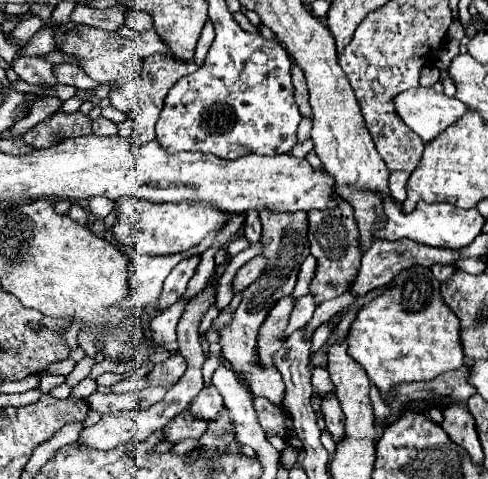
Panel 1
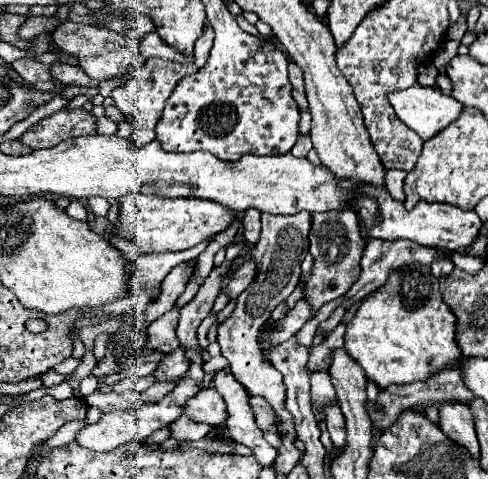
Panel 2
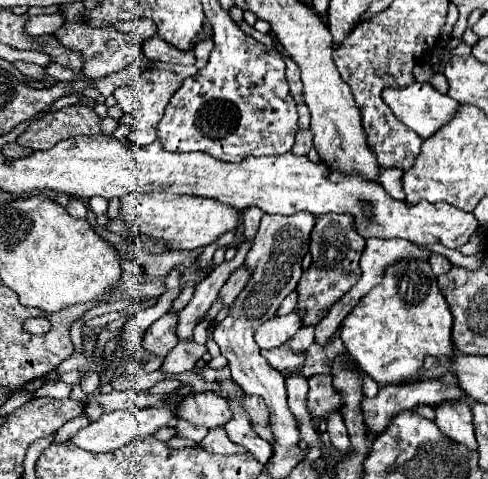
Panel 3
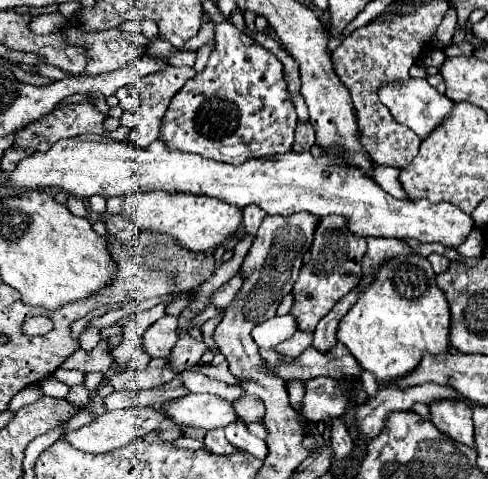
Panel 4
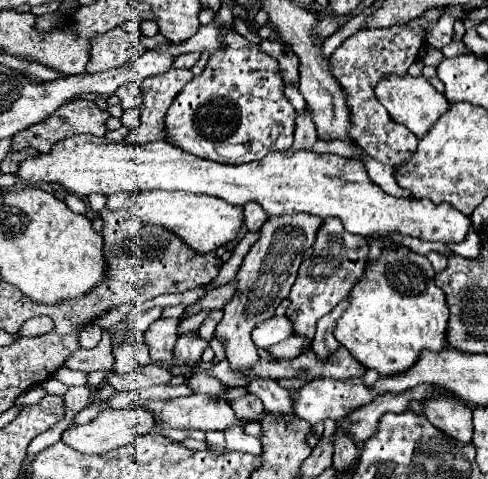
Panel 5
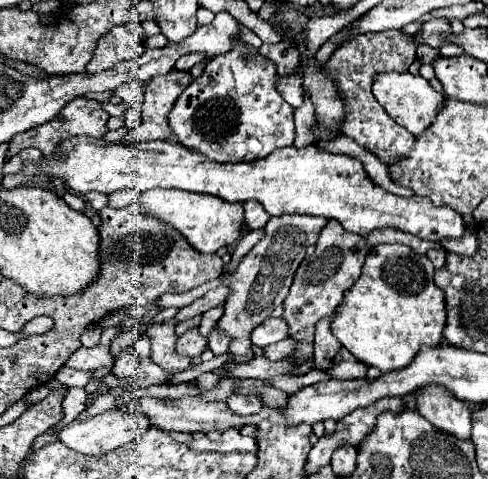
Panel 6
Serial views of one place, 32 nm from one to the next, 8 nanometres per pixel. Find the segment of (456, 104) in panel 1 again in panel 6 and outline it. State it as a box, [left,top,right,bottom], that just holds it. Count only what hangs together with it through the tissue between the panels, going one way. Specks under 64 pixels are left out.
[372,72,446,136]

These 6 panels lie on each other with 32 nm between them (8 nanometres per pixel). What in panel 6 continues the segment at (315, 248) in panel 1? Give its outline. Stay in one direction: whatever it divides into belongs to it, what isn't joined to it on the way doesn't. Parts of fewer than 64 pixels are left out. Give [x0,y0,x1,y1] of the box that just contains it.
[282,220,368,358]

